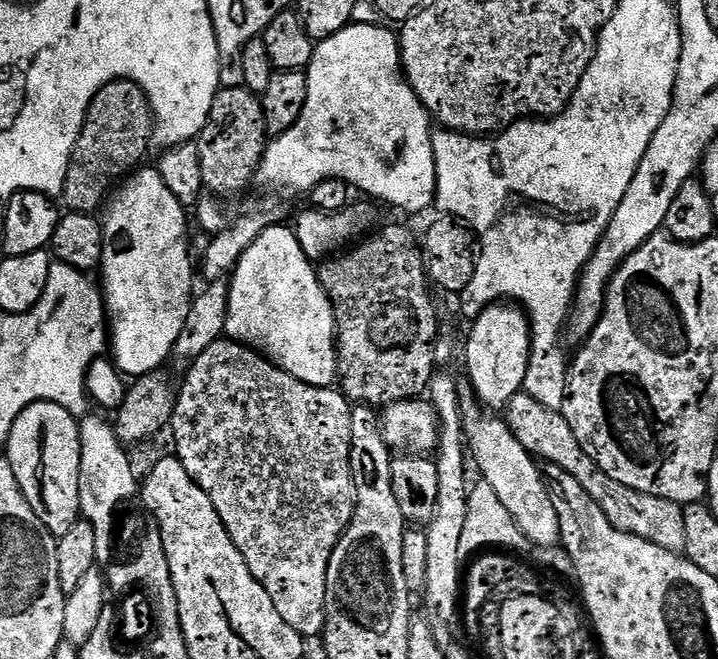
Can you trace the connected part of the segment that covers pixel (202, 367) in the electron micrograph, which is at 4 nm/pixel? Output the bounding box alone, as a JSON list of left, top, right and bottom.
[170,338,356,638]

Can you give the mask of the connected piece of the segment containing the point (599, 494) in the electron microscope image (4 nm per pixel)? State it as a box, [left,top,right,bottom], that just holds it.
[506,390,686,552]

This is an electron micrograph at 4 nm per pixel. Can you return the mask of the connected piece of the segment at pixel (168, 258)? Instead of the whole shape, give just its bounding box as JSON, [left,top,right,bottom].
[102,167,194,378]

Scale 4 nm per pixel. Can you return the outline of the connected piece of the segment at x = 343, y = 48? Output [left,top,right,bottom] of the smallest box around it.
[255,22,436,212]

